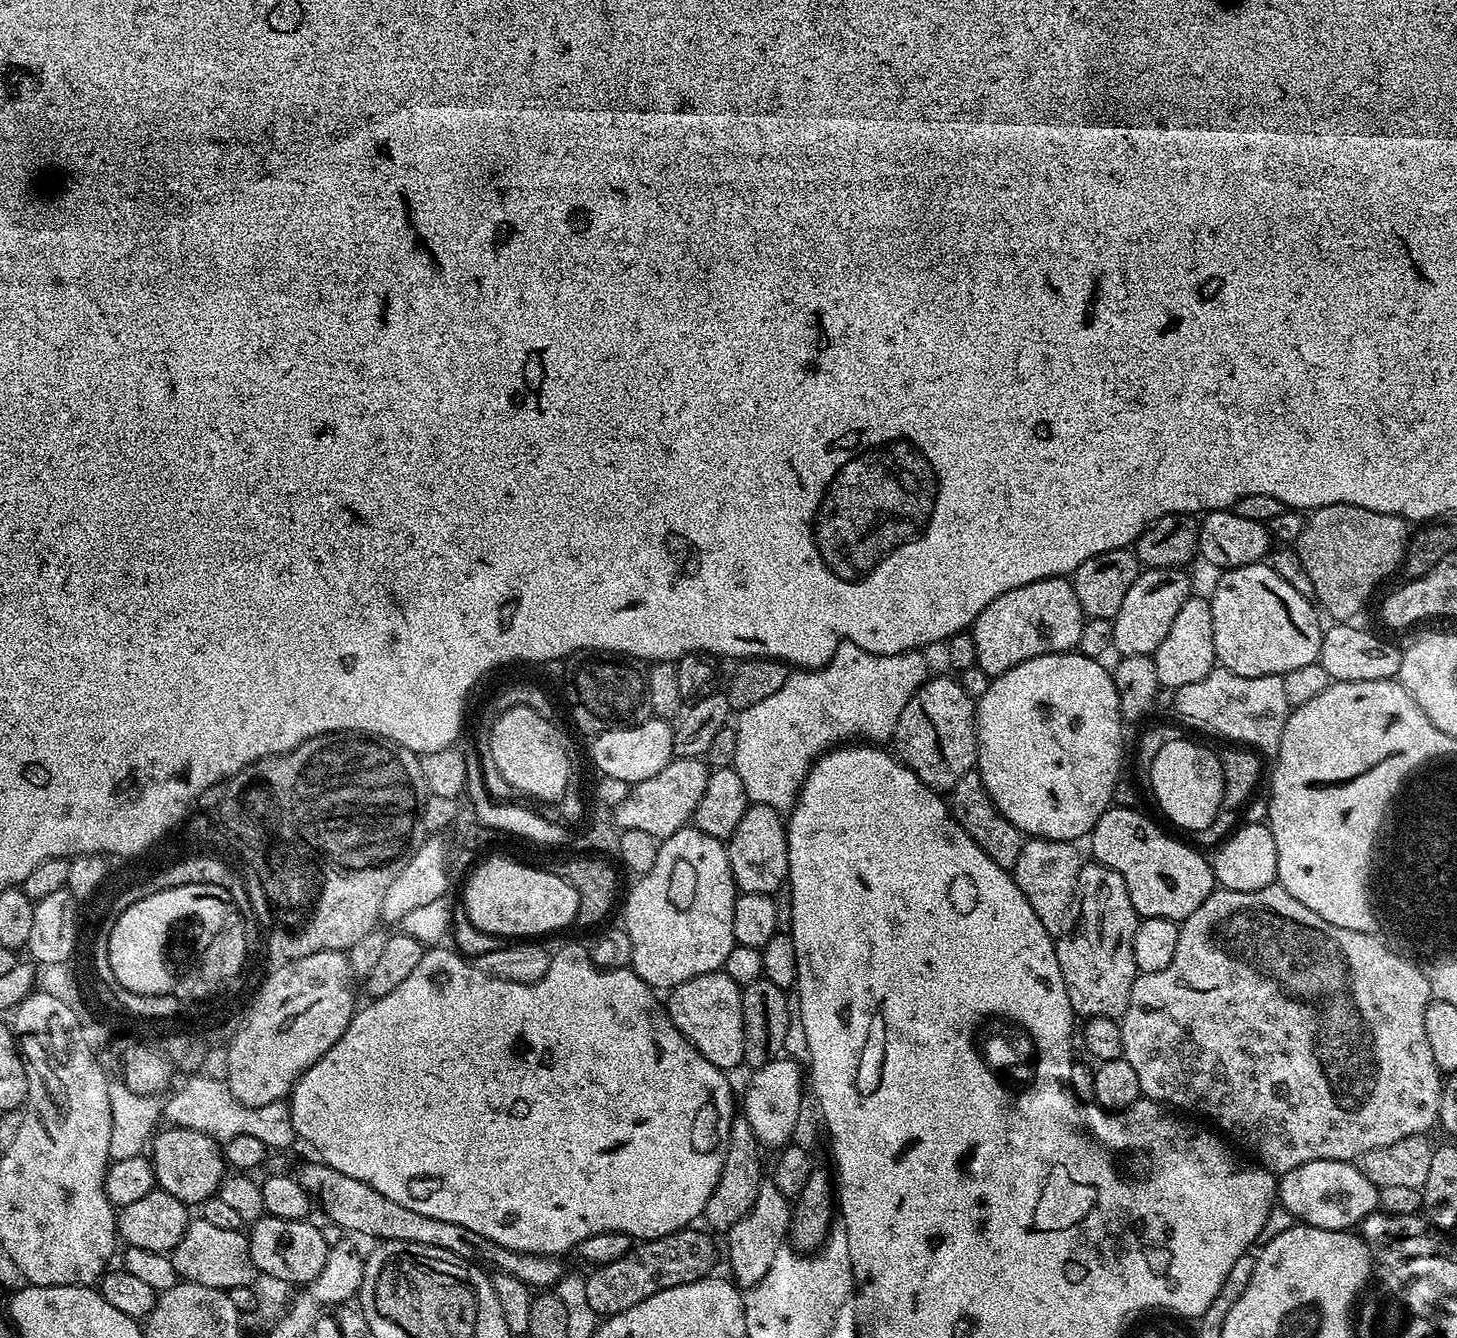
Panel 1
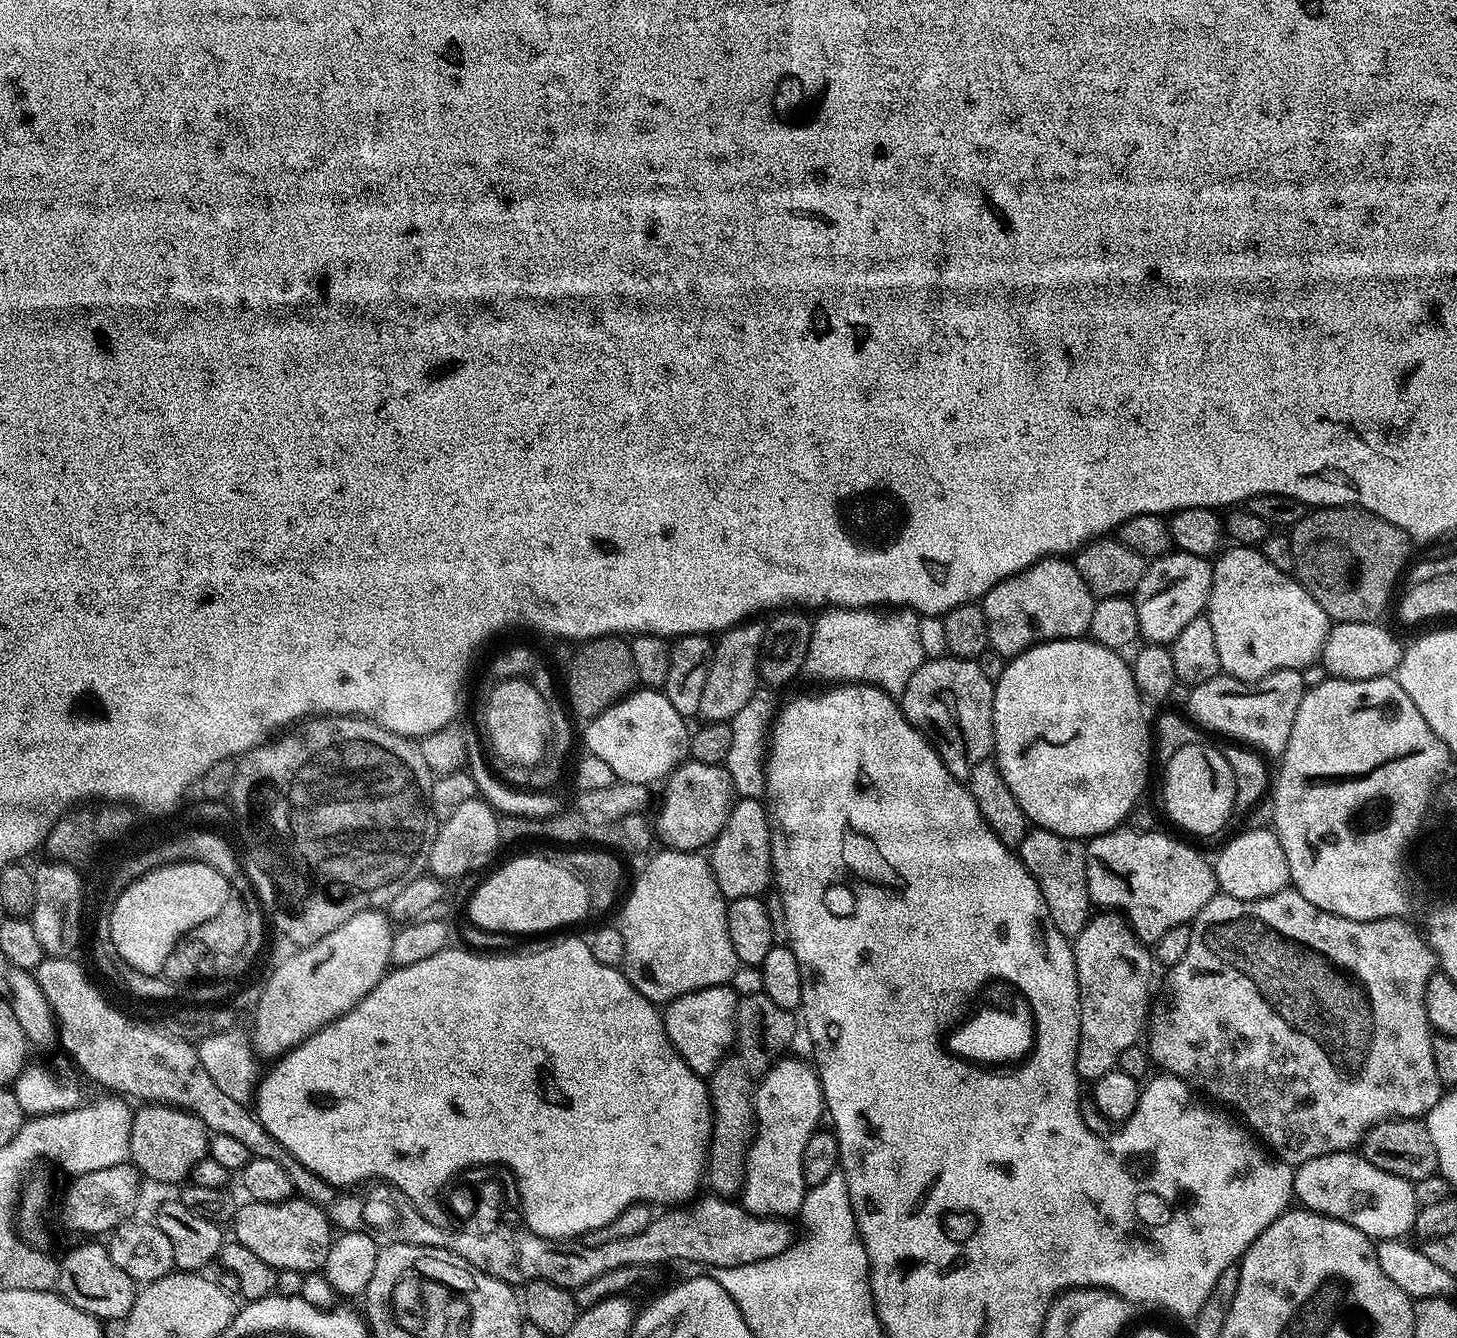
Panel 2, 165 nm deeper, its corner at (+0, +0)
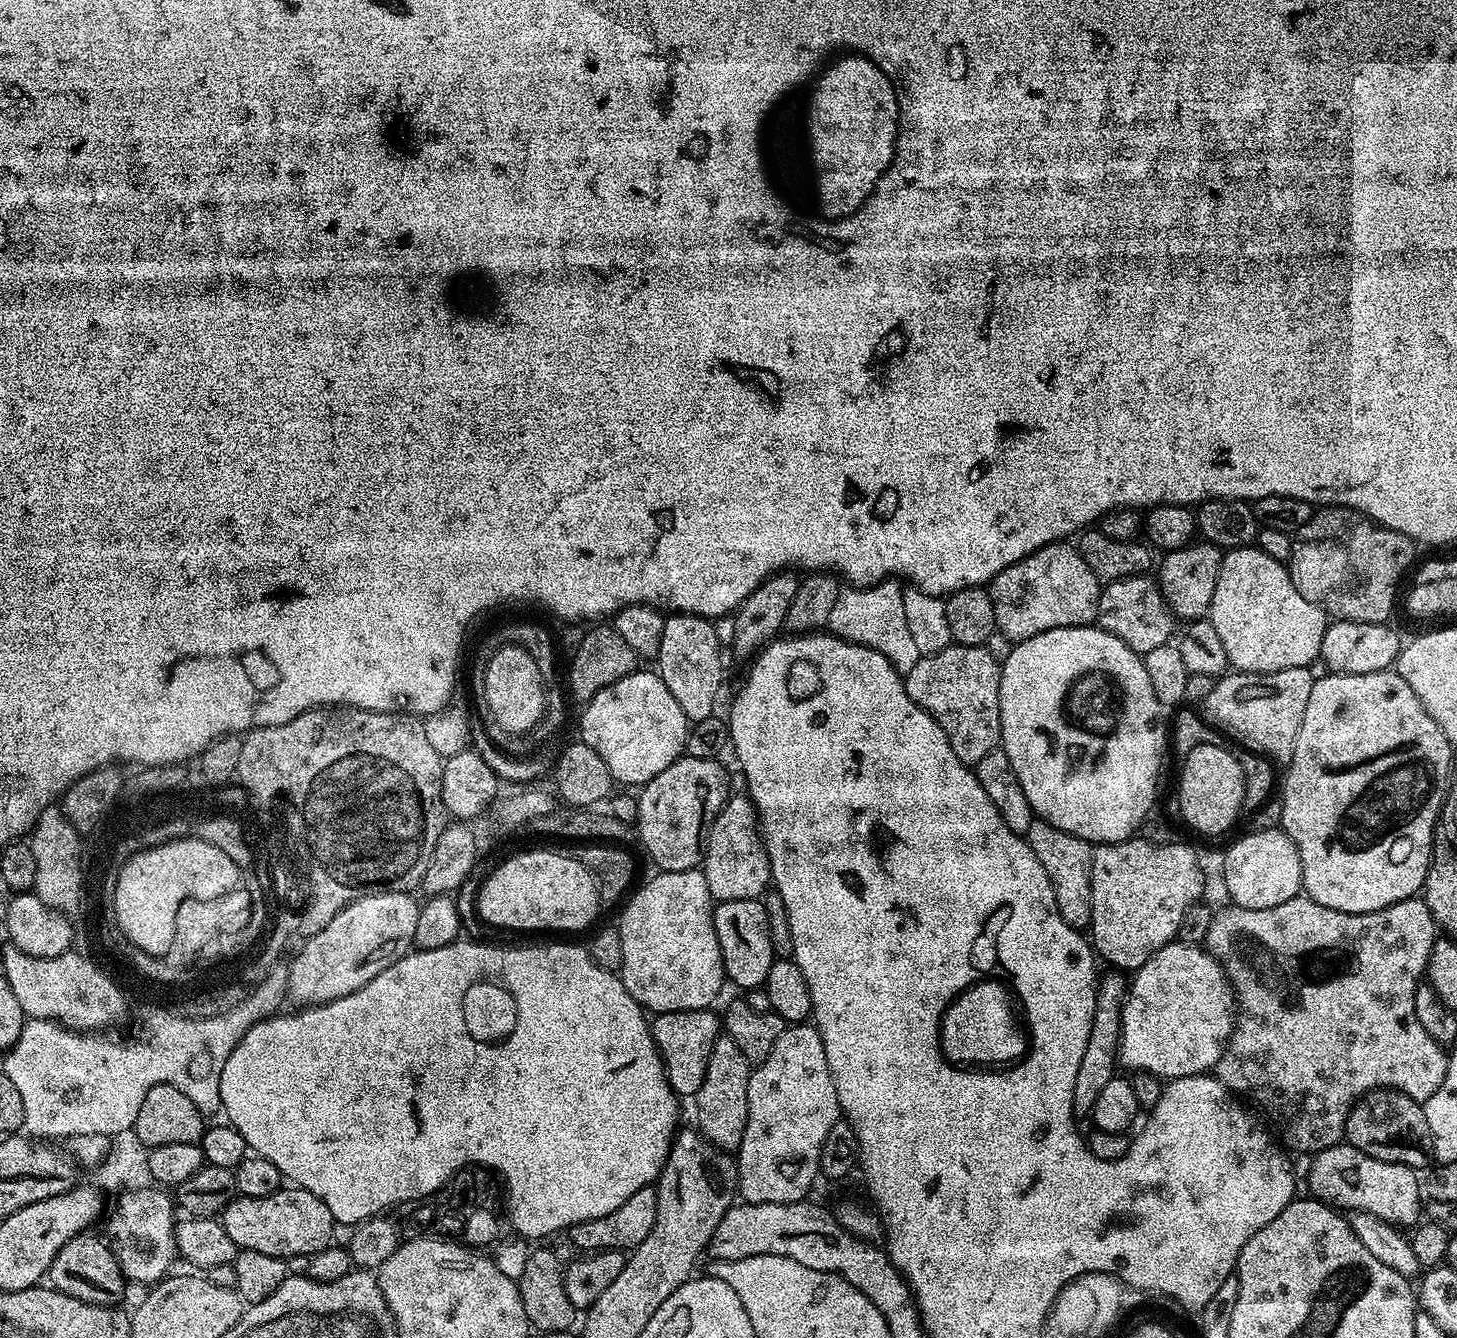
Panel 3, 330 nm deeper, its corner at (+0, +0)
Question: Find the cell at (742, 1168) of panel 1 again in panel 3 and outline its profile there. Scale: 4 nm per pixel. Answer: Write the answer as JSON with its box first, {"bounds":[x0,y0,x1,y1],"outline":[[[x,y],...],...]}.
{"bounds":[696,1034,752,1153],"outline":[[[726,1034],[716,1037],[714,1046],[710,1050],[710,1062],[706,1066],[706,1078],[702,1086],[696,1091],[696,1120],[698,1131],[705,1136],[713,1146],[721,1148],[723,1152],[735,1153],[742,1142],[742,1134],[746,1130],[748,1117],[748,1079],[752,1077],[752,1068],[747,1058],[734,1046],[734,1042]]]}

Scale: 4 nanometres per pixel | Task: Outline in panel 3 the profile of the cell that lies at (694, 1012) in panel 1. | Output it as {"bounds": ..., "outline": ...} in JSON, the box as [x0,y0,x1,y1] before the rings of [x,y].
{"bounds":[650,1010,722,1097],"outline":[[[686,1010],[685,1012],[662,1012],[653,1015],[650,1020],[652,1037],[656,1049],[664,1059],[664,1073],[668,1085],[672,1087],[677,1097],[695,1097],[696,1091],[702,1086],[706,1078],[706,1066],[710,1062],[710,1050],[714,1046],[716,1037],[721,1035],[722,1020],[715,1011]]]}

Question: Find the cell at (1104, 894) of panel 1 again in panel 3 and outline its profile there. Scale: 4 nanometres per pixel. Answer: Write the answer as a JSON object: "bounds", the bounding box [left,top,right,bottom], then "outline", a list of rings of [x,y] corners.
{"bounds":[1072,971,1129,1117],"outline":[[[1109,971],[1109,976],[1101,975],[1096,989],[1096,1010],[1094,1026],[1090,1028],[1090,1042],[1086,1042],[1086,1050],[1082,1054],[1082,1066],[1078,1066],[1078,1078],[1074,1086],[1074,1102],[1072,1111],[1077,1117],[1087,1117],[1092,1111],[1094,1102],[1098,1102],[1098,1094],[1118,1075],[1118,1053],[1120,1050],[1120,1012],[1124,1008],[1124,997],[1129,981],[1123,980],[1121,973]]]}

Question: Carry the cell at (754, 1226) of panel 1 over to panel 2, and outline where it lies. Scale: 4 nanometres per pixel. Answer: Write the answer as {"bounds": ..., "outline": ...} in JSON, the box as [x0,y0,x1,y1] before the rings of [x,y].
{"bounds":[742,1058,825,1218],"outline":[[[781,1058],[759,1077],[754,1088],[756,1134],[744,1163],[742,1206],[756,1216],[792,1218],[799,1213],[806,1185],[802,1178],[802,1150],[825,1115],[824,1092],[811,1063]]]}

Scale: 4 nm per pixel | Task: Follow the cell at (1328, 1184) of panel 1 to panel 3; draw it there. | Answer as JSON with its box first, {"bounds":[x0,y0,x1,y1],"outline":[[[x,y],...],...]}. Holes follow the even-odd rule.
{"bounds":[1306,1142,1422,1226],"outline":[[[1341,1142],[1315,1153],[1306,1179],[1313,1197],[1330,1208],[1353,1212],[1369,1212],[1374,1218],[1382,1218],[1387,1224],[1412,1226],[1421,1219],[1422,1180],[1417,1169],[1407,1168],[1394,1162],[1382,1162],[1362,1154],[1354,1145]],[[1420,1216],[1420,1217],[1419,1217]]]}

